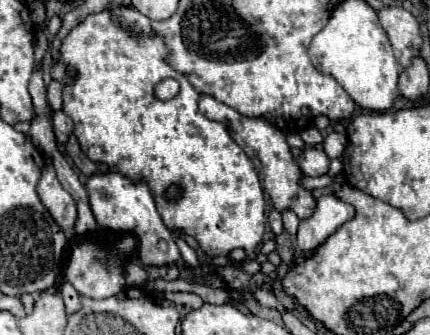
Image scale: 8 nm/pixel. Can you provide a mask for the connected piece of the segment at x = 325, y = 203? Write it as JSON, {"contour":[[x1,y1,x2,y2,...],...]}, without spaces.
{"contour":[[322,196,316,200,316,210,310,218,304,218,298,228,298,254,306,256,316,246,320,246,328,234,340,228,354,210,346,202,340,202,336,196]]}

